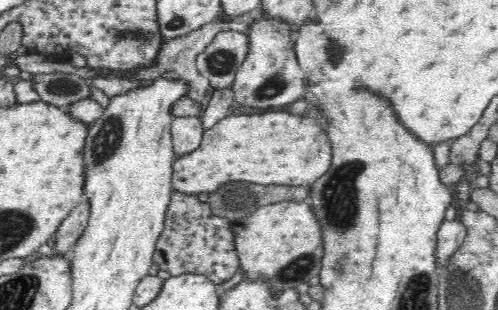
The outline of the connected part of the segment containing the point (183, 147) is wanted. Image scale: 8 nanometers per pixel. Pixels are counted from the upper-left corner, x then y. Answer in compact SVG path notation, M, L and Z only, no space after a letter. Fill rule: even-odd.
M173 115L169 124L171 139L173 140L173 151L176 156L188 154L190 149L199 146L203 133L203 122L200 116L176 116Z

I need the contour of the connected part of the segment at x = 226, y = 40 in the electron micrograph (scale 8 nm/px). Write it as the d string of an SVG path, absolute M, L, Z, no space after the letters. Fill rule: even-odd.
M221 30L195 56L196 66L200 74L208 78L212 88L230 87L248 51L247 33Z

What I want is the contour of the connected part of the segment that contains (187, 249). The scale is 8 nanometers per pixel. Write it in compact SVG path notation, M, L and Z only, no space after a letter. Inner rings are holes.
M174 191L169 207L167 208L163 231L158 236L157 243L155 244L153 262L160 269L170 274L174 273L174 275L184 271L204 273L204 275L212 279L216 283L216 286L220 288L222 282L230 280L237 272L237 254L233 250L231 224L232 222L227 219L212 214L209 203L206 201L201 202L198 199L198 195L179 194L179 192Z

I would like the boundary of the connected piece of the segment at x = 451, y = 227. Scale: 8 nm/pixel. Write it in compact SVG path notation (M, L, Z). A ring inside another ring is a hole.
M457 219L444 220L438 225L433 246L433 257L438 268L448 266L447 261L461 243L466 229L461 226Z

